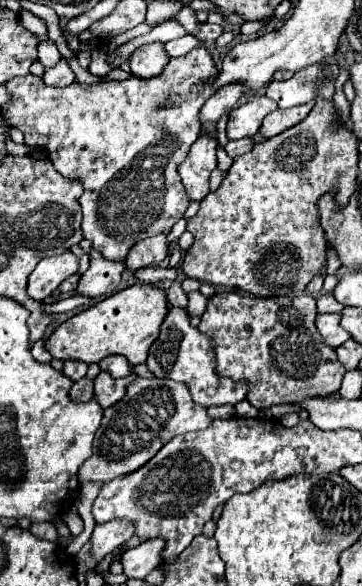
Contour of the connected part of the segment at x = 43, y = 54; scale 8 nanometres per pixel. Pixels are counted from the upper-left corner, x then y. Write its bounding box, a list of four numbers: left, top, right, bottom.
[38,40,60,68]

